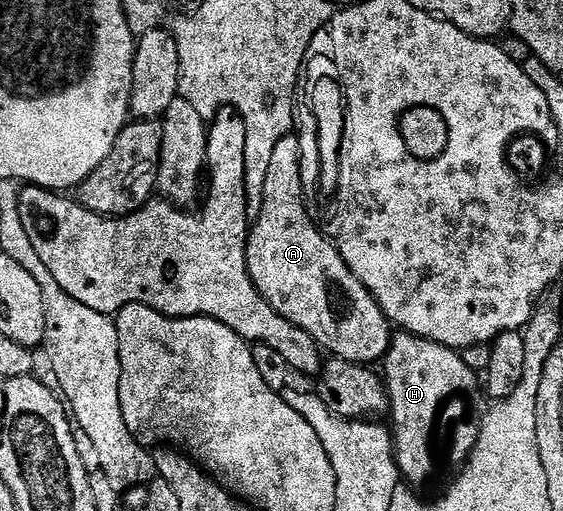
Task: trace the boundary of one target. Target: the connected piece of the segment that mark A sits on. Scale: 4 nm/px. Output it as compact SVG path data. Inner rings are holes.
M296 133L283 136L271 156L262 211L249 232L247 268L267 304L279 316L310 334L322 351L332 357L377 364L389 351L389 341L394 335L389 319L371 292L363 288L359 276L347 268L336 245L317 231L305 207L305 174L301 171L301 142Z

